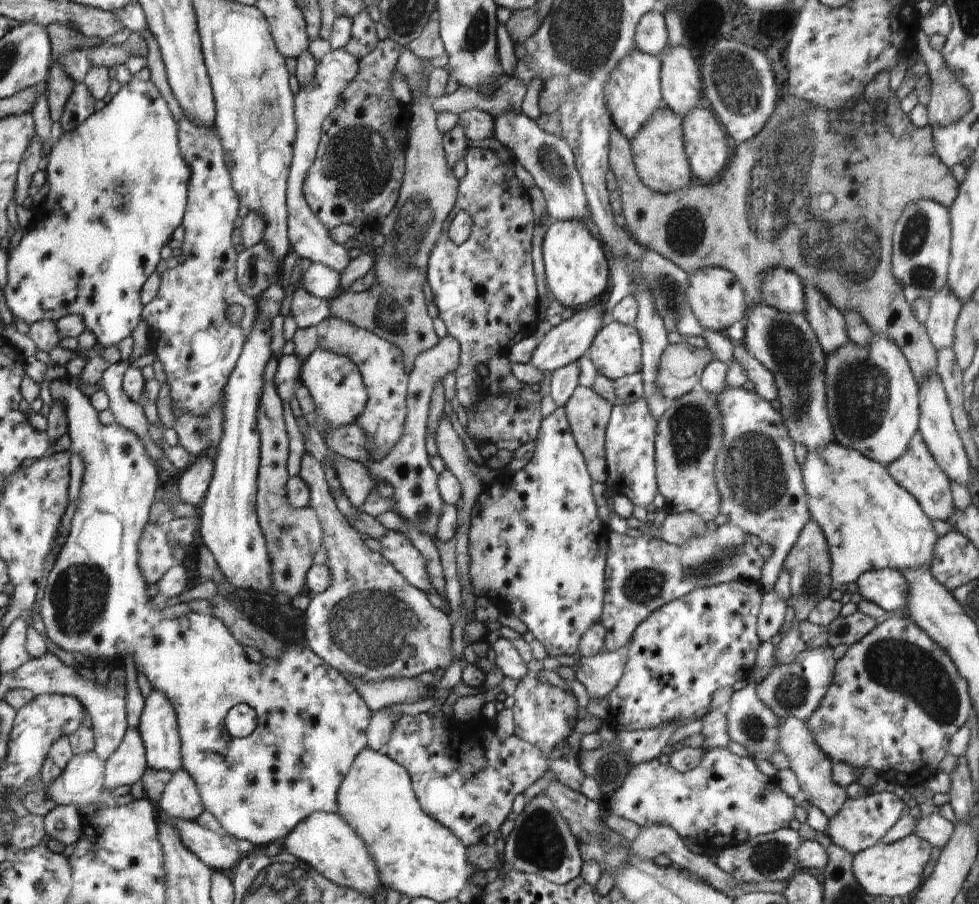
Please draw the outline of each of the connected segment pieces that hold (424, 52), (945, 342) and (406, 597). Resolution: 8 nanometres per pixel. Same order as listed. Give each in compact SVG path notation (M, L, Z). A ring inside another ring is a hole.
M436 11L429 16L420 36L407 44L406 48L420 59L430 62L432 68L446 68L450 62L450 56L447 54L443 39L439 35L439 14L436 14Z
M946 284L929 300L929 313L925 327L936 350L952 346L955 322L963 302Z
M305 452L301 460L299 475L308 485L309 501L307 506L317 512L317 517L321 522L323 530L323 545L327 552L327 561L325 562L325 565L331 571L331 577L333 578L331 585L324 592L321 592L314 598L310 599L307 609L304 611L304 636L307 645L317 655L319 655L320 658L323 658L324 662L327 662L332 668L335 668L340 673L348 673L355 677L364 679L365 681L377 681L380 679L391 679L396 677L415 677L418 676L418 674L422 674L422 672L435 670L443 670L445 672L446 669L449 669L455 663L463 663L463 654L460 653L457 655L452 648L452 624L450 624L446 612L434 608L434 606L430 604L430 600L426 600L426 593L418 590L415 586L411 586L407 579L395 569L395 566L392 566L392 563L388 562L387 558L384 558L384 555L380 556L380 553L372 552L372 550L366 548L366 544L360 540L360 533L350 524L349 520L338 511L330 487L328 487L328 484L324 479L323 463L316 461L314 457Z

